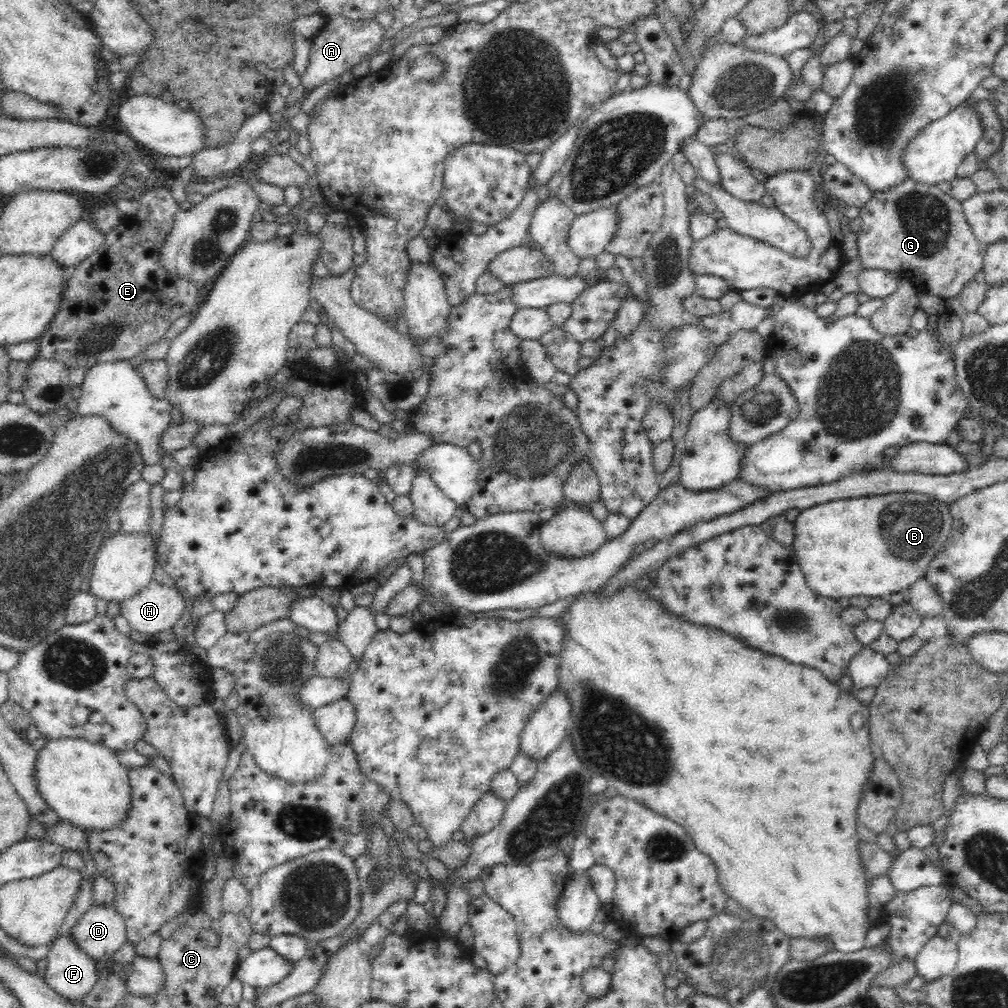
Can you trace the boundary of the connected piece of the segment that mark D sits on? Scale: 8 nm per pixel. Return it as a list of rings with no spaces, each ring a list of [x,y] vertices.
[[[91,904],[70,930],[70,936],[90,958],[108,960],[126,943],[124,917],[112,905]]]

